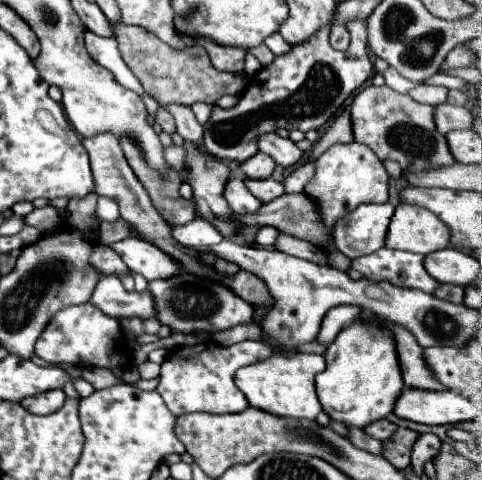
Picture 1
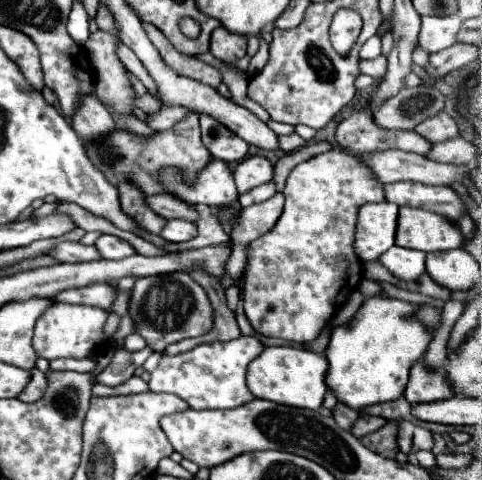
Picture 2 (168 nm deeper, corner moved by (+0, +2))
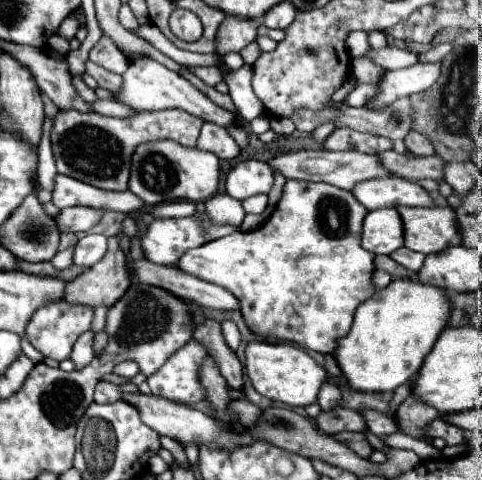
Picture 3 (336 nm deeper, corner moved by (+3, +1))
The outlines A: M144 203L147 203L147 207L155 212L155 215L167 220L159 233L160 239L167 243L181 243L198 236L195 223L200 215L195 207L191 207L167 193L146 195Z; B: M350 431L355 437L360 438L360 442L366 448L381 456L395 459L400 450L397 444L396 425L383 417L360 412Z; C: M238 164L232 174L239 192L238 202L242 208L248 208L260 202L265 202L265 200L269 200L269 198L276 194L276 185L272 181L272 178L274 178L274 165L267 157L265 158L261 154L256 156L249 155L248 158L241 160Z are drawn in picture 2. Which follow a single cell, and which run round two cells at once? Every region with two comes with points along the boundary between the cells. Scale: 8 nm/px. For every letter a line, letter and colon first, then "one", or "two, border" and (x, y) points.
A: two, border (167, 220), (178, 217), (188, 219), (194, 223)
B: two, border (387, 422), (363, 435), (360, 439)
C: two, border (272, 181), (252, 187), (239, 195)

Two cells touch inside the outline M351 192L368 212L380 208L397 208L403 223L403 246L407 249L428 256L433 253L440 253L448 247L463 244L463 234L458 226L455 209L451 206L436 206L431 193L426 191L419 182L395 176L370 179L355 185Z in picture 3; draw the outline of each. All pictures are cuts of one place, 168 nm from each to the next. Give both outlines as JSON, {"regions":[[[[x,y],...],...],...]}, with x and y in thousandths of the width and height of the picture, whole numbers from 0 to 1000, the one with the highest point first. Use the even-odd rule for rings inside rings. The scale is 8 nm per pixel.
{"regions":[[[[820,367],[749,377],[745,385],[737,385],[728,394],[728,400],[763,442],[788,433],[830,433],[832,429],[905,429],[894,402],[884,398],[869,379]]],[[[936,429],[824,433],[836,465],[838,515],[882,533],[961,508],[944,435]]]]}

